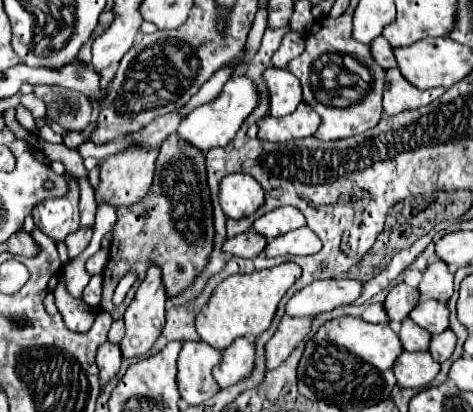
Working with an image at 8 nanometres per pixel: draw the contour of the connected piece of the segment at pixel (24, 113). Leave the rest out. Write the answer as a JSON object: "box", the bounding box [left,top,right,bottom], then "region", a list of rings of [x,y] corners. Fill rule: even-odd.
{"box":[16,107,38,133],"region":[[[18,107],[18,109],[16,109],[16,117],[18,117],[20,125],[22,125],[24,129],[28,129],[30,133],[32,133],[32,131],[38,131],[36,119],[34,119],[34,117],[28,113],[28,109],[24,109],[24,107]]]}

